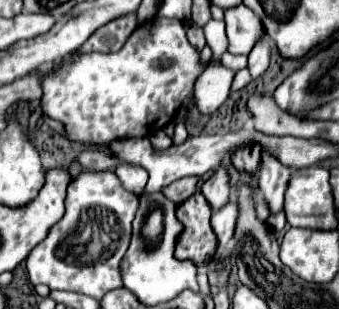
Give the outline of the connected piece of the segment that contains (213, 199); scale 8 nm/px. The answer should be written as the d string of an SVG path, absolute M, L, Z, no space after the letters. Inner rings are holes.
M220 166L204 184L202 190L204 198L210 202L212 210L218 210L226 204L228 196L230 196L230 174L226 166Z

